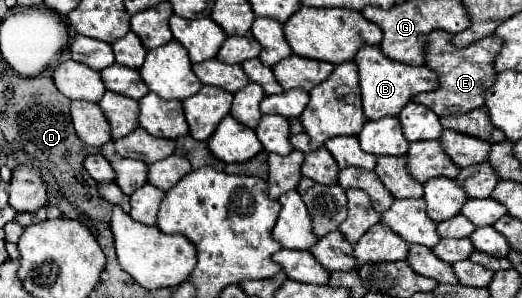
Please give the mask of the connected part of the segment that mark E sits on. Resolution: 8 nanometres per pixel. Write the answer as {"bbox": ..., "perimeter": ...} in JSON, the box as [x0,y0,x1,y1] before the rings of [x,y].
{"bbox":[414,30,502,116],"perimeter":[[[436,30],[428,36],[426,42],[426,66],[436,70],[440,76],[440,86],[434,92],[424,92],[414,98],[414,102],[420,102],[434,110],[438,116],[450,116],[450,114],[466,114],[474,108],[484,106],[486,90],[496,82],[496,70],[494,70],[494,58],[498,56],[502,48],[502,40],[496,36],[482,38],[480,42],[474,42],[468,48],[456,48],[452,46],[452,34],[444,30]]]}

